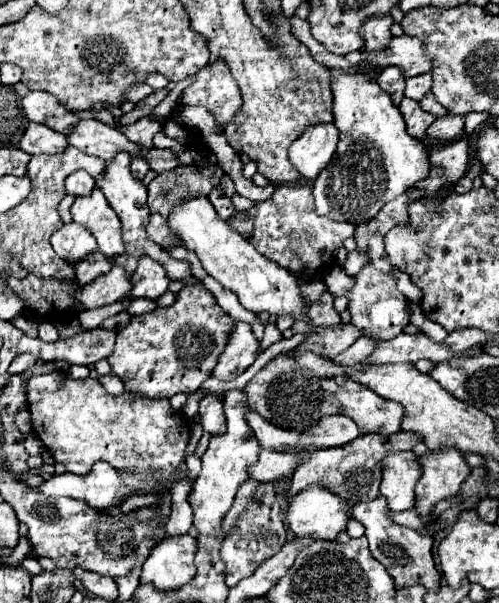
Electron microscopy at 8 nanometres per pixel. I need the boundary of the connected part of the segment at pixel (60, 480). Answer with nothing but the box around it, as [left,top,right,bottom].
[38,462,122,508]

